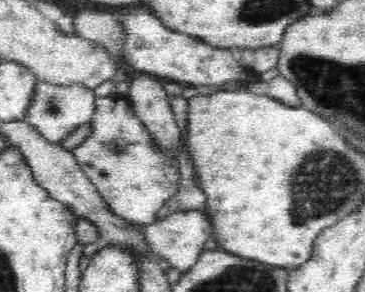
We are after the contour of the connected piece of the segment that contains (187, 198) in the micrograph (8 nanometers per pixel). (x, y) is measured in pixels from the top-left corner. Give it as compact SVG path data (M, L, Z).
M181 151L178 159L179 164L179 187L178 193L169 198L165 205L157 213L157 220L165 219L176 211L203 210L206 205L206 195L194 181L194 165L189 155L185 157L185 151Z

